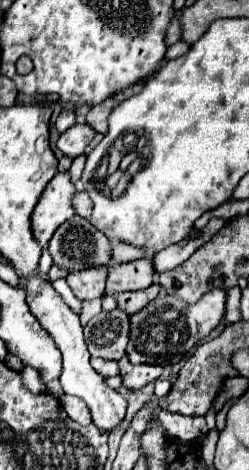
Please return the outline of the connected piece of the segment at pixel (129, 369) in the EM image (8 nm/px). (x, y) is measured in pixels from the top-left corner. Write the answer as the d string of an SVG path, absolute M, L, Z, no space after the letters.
M129 358L119 360L123 384L127 388L141 388L151 380L157 380L163 374L163 366L157 364L131 364Z

